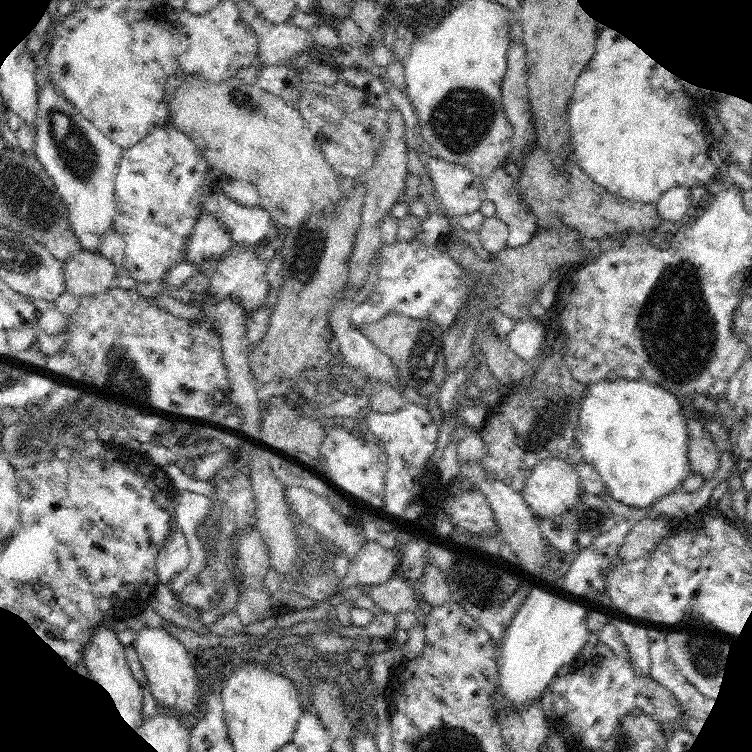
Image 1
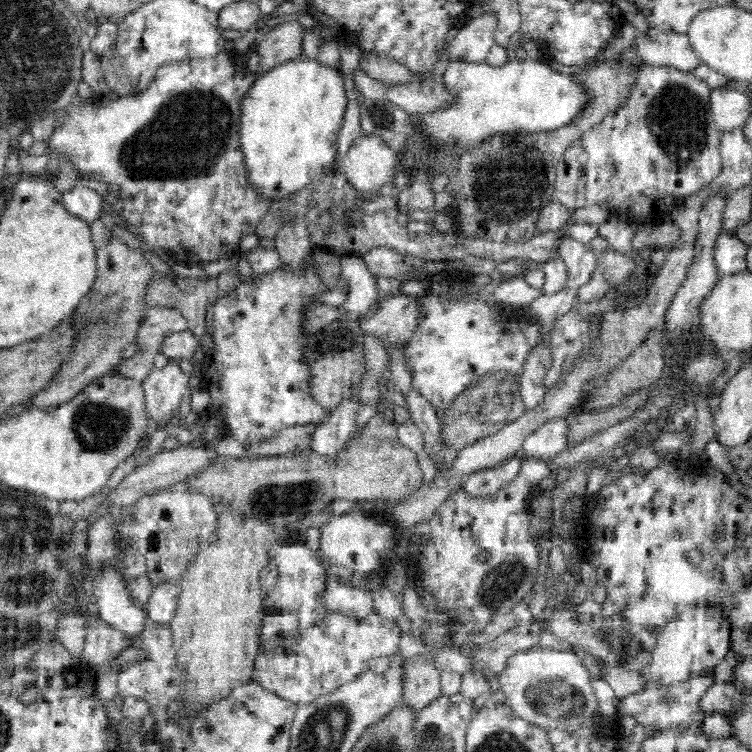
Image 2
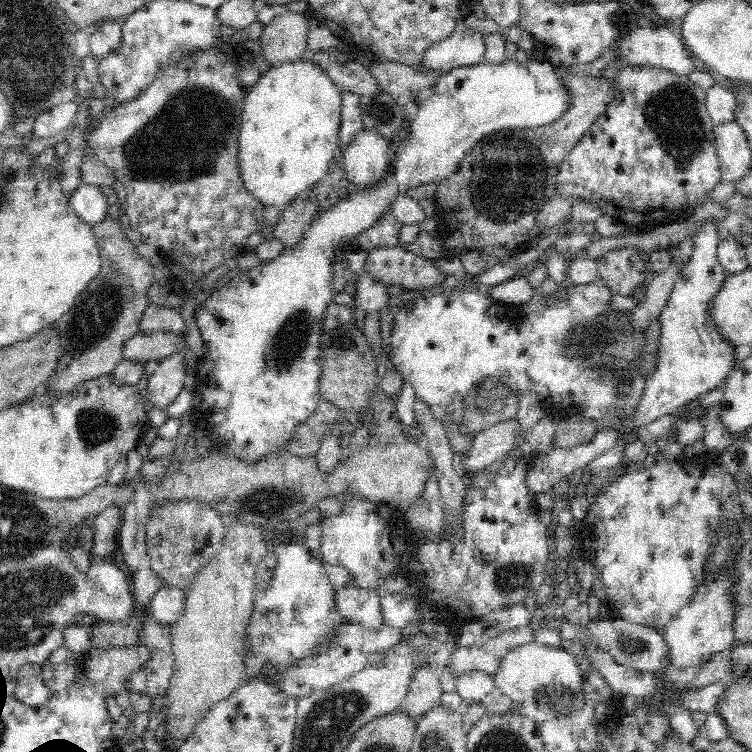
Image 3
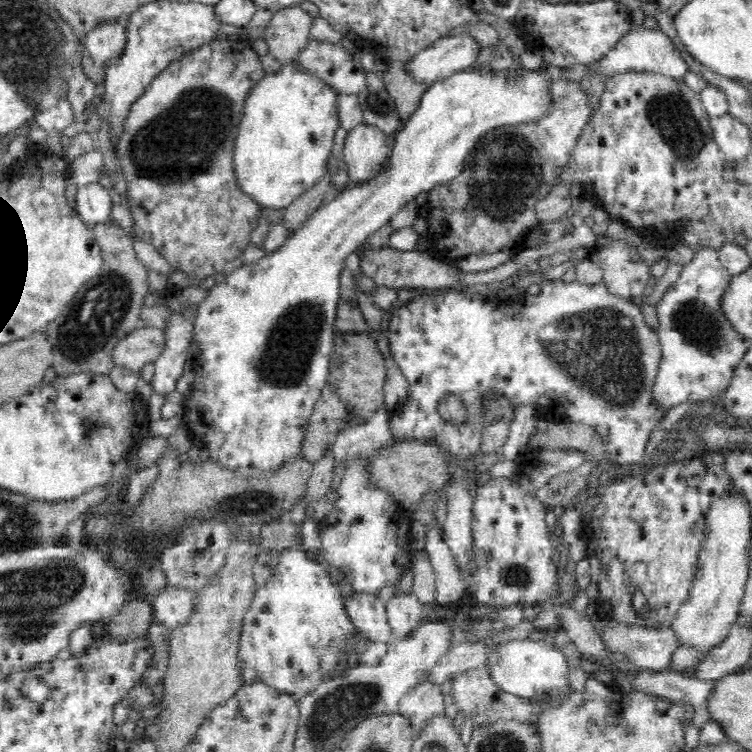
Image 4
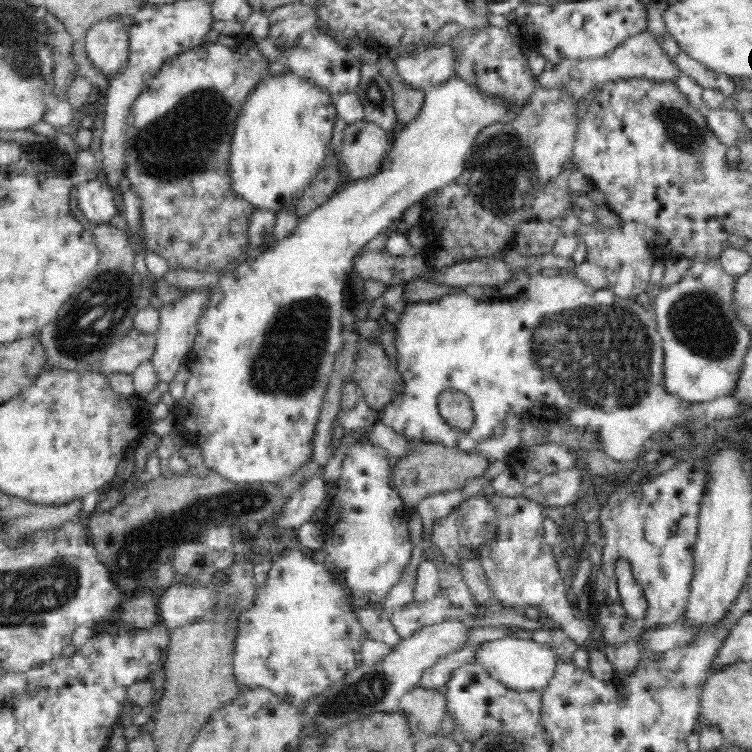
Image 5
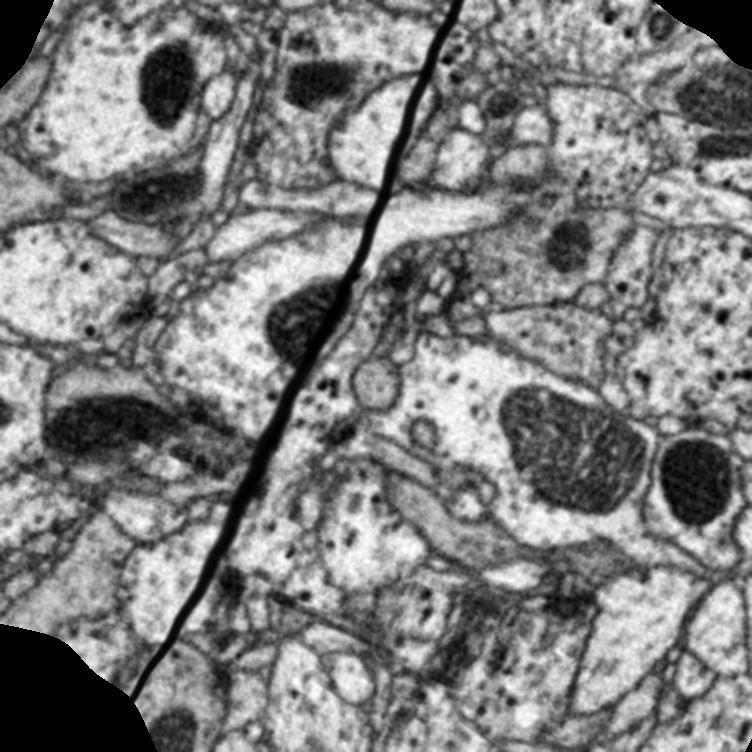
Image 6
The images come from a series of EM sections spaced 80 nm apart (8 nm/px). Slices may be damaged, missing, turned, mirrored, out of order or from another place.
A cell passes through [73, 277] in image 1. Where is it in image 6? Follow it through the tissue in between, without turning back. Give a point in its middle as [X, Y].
[248, 694]

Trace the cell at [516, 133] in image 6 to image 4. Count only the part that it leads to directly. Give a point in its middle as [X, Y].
[453, 54]

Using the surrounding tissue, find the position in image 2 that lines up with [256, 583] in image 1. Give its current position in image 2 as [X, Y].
[625, 379]

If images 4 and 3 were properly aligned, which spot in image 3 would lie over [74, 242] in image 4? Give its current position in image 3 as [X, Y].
[74, 242]

